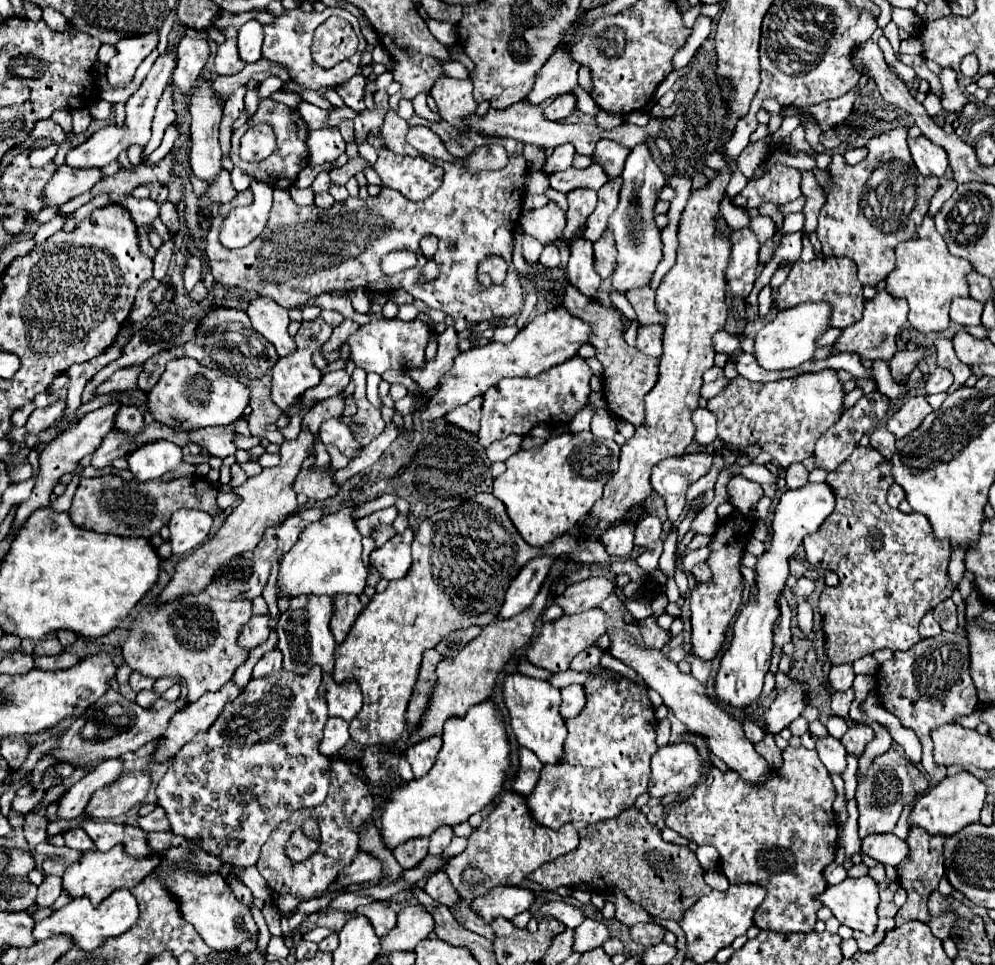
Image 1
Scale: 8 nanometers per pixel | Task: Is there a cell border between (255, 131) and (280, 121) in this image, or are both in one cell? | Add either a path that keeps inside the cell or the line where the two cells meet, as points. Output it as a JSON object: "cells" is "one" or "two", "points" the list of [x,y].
{"cells":"two","points":[[240,154],[242,160],[249,163],[262,163],[272,154],[277,141],[272,127],[268,124]]}

